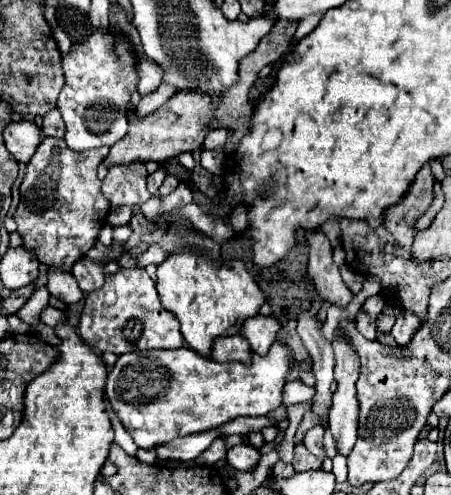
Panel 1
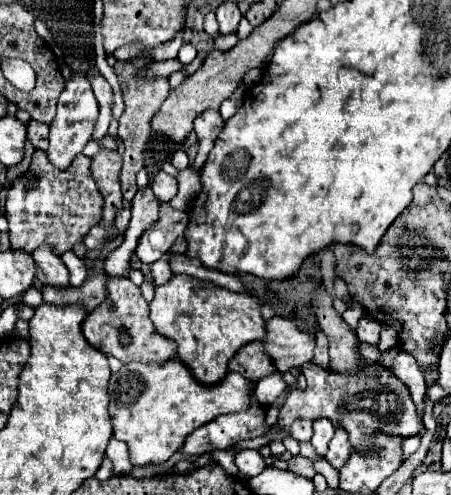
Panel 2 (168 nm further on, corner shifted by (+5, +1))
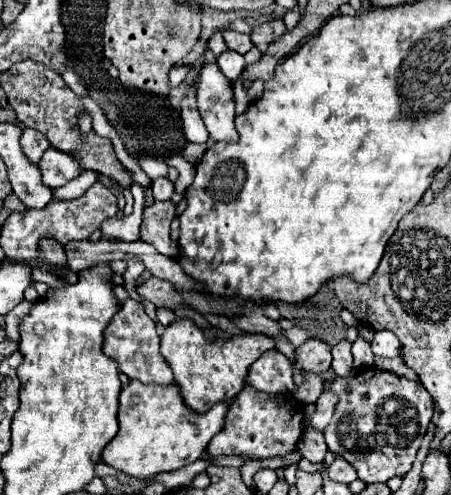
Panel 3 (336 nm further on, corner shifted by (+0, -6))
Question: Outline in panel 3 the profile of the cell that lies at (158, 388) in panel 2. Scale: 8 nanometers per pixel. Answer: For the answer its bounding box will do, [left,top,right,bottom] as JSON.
[102,381,228,479]

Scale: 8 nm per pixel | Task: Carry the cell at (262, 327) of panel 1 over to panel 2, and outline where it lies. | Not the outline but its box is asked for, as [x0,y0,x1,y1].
[263,316,315,372]

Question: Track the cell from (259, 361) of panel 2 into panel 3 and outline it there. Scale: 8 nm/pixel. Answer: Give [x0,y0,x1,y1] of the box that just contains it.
[248,349,292,393]

